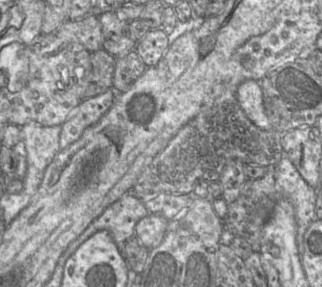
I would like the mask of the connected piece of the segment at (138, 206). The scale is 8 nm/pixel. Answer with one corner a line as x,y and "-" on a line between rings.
125,195
107,207
66,250
71,252
93,234
107,230
123,256
125,243
135,236
136,224
148,214
149,211
141,200
134,195

